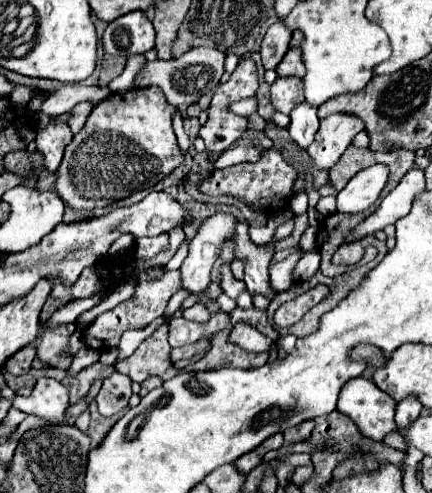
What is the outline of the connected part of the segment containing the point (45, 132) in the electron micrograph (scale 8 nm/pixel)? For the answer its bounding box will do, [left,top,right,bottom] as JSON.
[36,123,72,171]

